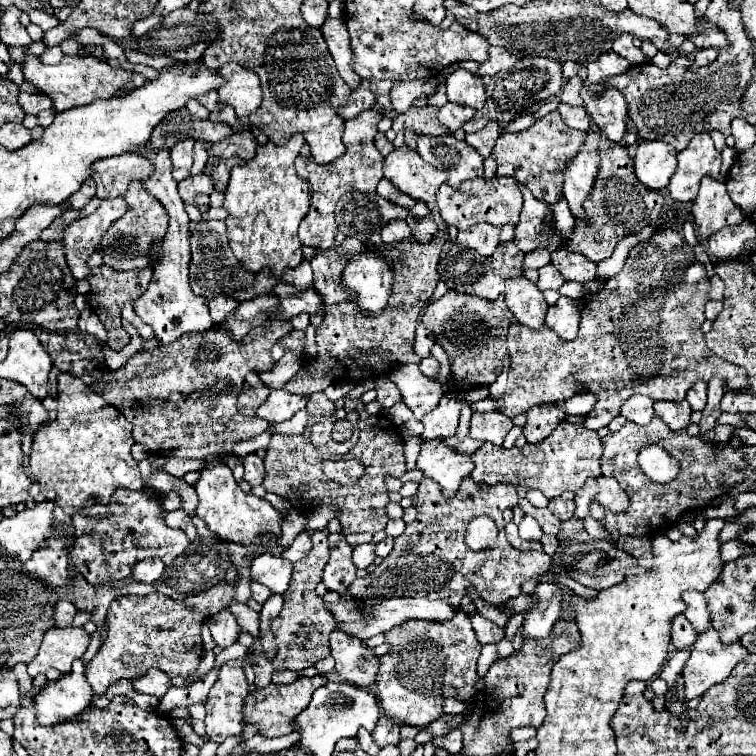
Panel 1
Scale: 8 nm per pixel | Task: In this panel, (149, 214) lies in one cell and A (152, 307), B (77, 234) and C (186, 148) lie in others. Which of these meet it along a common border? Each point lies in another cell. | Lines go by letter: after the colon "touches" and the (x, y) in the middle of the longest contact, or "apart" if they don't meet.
A: touches (167, 222)
B: touches (114, 221)
C: apart

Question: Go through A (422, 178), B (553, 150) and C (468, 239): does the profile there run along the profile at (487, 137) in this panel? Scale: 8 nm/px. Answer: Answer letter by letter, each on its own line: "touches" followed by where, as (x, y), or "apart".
A: apart
B: touches (495, 142)
C: apart

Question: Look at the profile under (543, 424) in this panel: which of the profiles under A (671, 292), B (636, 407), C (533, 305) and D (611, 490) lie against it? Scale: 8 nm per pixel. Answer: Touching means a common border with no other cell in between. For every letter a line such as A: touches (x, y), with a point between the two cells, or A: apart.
A: touches (541, 403)
B: apart
C: apart
D: apart

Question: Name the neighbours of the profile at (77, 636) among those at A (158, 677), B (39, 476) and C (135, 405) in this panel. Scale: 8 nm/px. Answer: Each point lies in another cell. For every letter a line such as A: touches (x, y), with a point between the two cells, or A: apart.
A: apart
B: apart
C: apart

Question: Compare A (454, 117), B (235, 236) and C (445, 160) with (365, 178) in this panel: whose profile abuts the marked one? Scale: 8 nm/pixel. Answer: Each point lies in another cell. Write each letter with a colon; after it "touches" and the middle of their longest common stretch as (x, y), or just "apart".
A: apart
B: touches (309, 198)
C: apart

